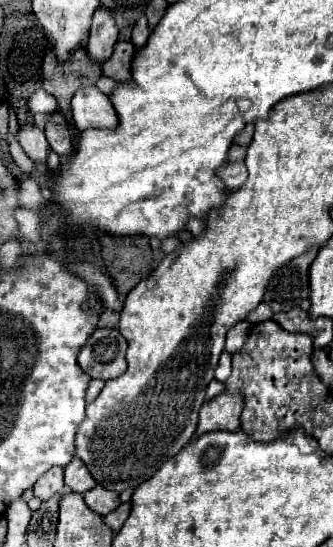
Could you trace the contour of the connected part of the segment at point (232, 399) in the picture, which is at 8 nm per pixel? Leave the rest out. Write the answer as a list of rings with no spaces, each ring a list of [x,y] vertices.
[[[220,393],[214,399],[204,401],[200,409],[200,421],[196,435],[206,431],[238,431],[240,429],[240,415],[244,409],[244,395],[242,393]]]

